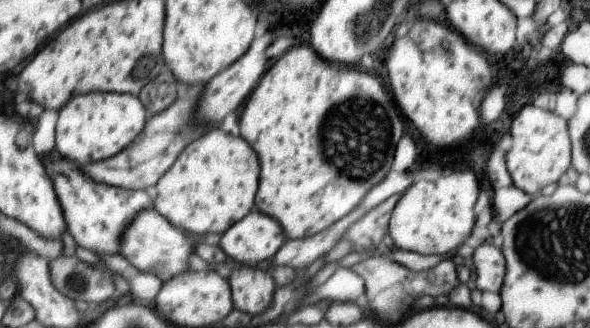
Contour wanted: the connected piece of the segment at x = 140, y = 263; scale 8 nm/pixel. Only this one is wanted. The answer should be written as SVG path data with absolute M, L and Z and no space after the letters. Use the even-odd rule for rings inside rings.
M153 207L144 209L144 212L138 213L132 219L132 223L126 227L118 243L118 254L138 271L154 273L162 284L189 269L190 253L193 253L192 245L186 241L183 231L164 219L160 213L156 213Z

